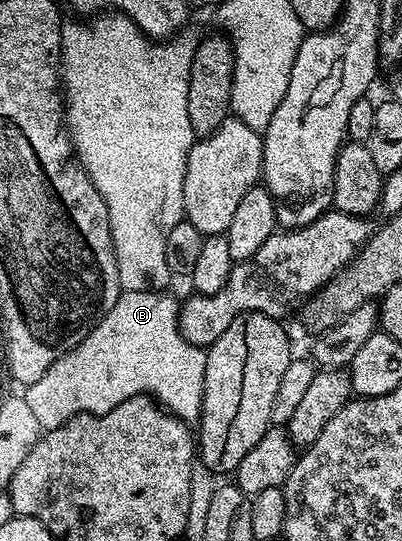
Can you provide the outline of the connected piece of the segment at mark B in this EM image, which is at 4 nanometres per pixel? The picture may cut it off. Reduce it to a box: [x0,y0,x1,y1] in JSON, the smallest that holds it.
[23,289,207,430]

